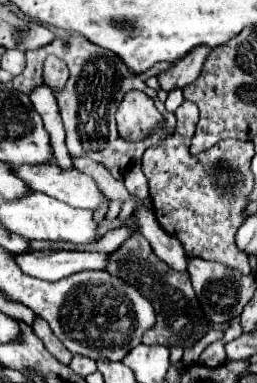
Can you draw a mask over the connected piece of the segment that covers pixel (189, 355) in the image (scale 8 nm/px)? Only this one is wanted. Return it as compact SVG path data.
M211 330L211 332L209 332L207 336L203 336L199 342L196 342L193 344L193 346L186 348L183 353L184 365L189 367L193 364L196 364L203 350L205 350L209 344L217 342L221 336L223 336L221 332L217 332L217 330Z

